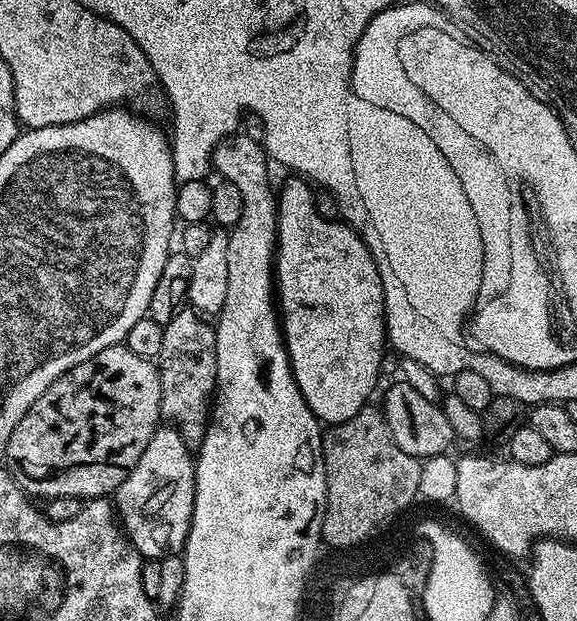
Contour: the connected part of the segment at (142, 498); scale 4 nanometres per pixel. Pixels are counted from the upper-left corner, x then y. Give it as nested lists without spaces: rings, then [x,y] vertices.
[[[170,425],[156,427],[153,437],[149,437],[149,445],[145,445],[145,453],[141,453],[137,465],[131,467],[125,481],[115,492],[113,503],[127,538],[144,560],[163,561],[166,555],[178,556],[182,552],[191,528],[191,514],[195,504],[195,459],[178,428]]]

